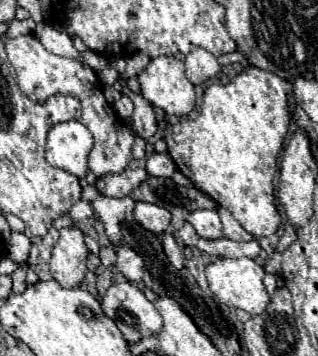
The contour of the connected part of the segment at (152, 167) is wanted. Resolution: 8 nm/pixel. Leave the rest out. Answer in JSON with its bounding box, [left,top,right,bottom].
[146,152,176,178]

